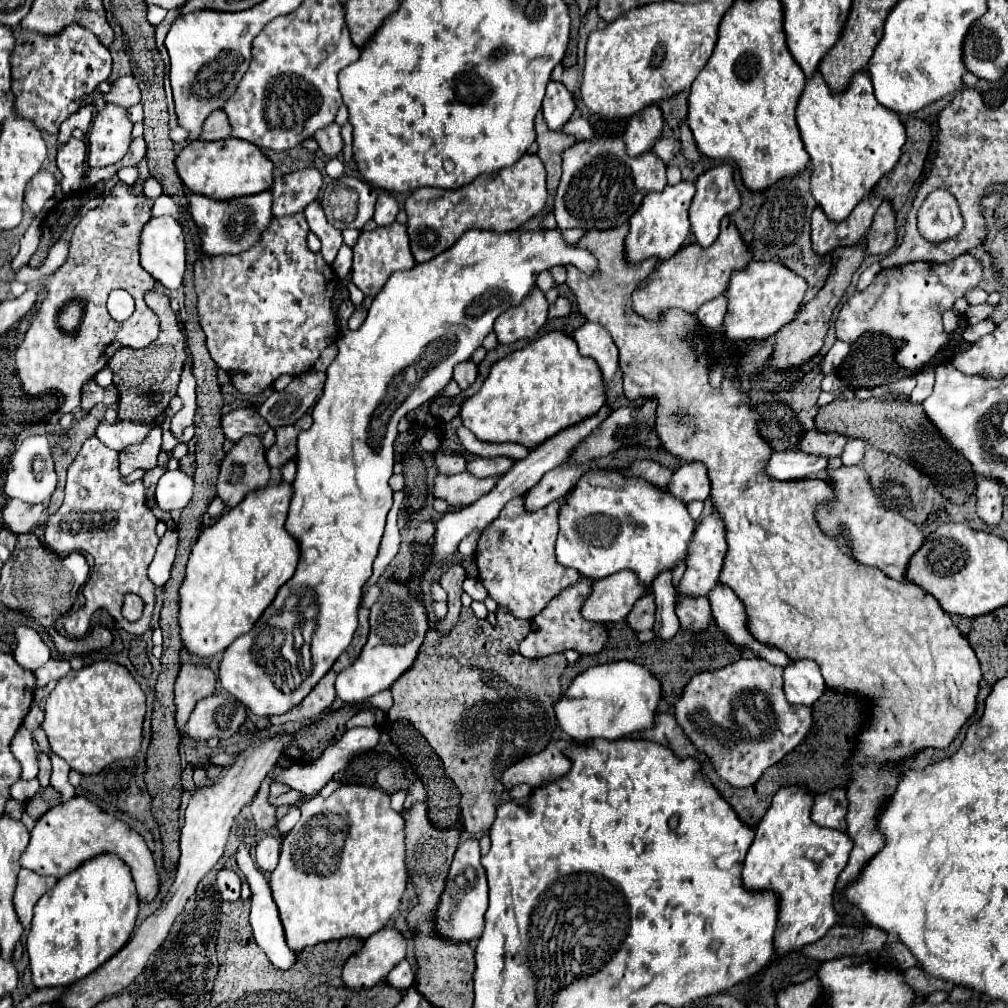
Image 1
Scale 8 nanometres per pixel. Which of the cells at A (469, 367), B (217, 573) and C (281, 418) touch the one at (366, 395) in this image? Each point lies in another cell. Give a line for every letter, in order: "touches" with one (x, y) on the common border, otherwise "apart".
A: touches (456, 366)
B: touches (286, 581)
C: touches (322, 389)

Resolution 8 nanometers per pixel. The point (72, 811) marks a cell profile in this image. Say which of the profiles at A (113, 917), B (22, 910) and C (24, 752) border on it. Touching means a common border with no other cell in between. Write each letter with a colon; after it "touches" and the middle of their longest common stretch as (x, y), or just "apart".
A: touches (119, 859)
B: touches (38, 873)
C: apart

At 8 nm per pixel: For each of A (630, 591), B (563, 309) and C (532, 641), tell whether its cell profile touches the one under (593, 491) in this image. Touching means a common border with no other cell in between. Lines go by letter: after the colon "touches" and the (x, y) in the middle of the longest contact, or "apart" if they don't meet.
A: touches (628, 570)
B: apart
C: touches (588, 577)

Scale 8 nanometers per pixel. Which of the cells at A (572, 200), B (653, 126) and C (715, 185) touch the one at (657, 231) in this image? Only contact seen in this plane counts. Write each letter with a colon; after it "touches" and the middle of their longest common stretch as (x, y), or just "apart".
A: touches (643, 199)
B: apart
C: touches (689, 208)

